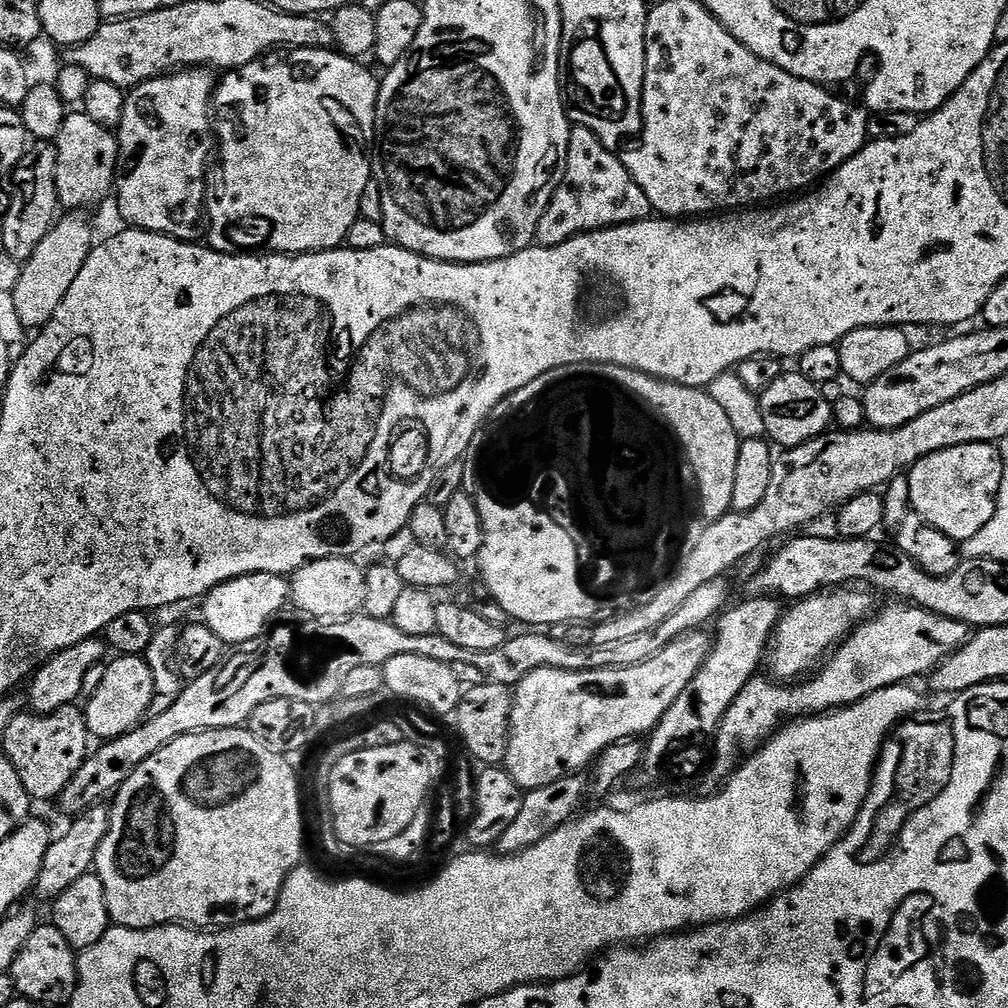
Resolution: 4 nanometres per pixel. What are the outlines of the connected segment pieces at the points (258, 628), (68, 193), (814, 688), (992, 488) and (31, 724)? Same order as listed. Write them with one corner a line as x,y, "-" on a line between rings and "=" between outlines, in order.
265,572
246,574
214,586
208,591
208,595
203,597
203,604
202,623
212,630
226,646
248,644
251,640
258,639
260,635
263,637
269,631
273,621
277,619
275,616
284,607
289,607
290,584
285,577
278,574
=
83,110
65,115
62,130
54,141
56,146
56,198
64,210
92,208
114,192
118,180
120,142
117,133
98,126
=
911,602
892,603
896,604
886,605
881,612
879,609
849,636
843,637
826,662
807,678
793,684
772,678
749,680
716,729
711,775
716,775
720,782
727,781
747,757
763,748
780,731
785,722
844,708
883,688
908,684
915,676
927,677
933,668
968,641
969,625
917,608
=
995,443
938,450
922,458
906,473
910,482
911,511
952,540
963,542
974,538
974,534
994,518
1003,469
1000,450
=
63,704
45,716
31,710
21,711
6,726
6,738
2,741
3,755
18,770
18,778
22,778
22,786
26,786
33,801
55,801
78,774
82,762
87,758
90,745
88,723
83,711
76,704

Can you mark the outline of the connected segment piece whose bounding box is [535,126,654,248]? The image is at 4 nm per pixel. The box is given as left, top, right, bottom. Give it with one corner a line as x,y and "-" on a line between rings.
579,126
572,128
564,177
538,222
535,243
539,247
562,246
562,242
575,236
647,220
653,215
652,203
642,194
638,182
634,182
630,170
626,170
623,159
616,155
613,149
602,146
590,130

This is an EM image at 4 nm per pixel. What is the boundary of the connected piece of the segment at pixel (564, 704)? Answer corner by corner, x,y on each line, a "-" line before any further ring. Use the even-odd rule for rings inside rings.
701,630
679,636
657,656
638,666
585,672
543,668
526,674
526,678
522,678
522,682
516,685
512,697
508,749
503,763
510,778
514,778
514,782
518,782
518,786
525,790
550,786
550,782
558,782
564,776
583,773
583,768
587,769
611,744
651,733
666,710
670,710
678,694
690,686
694,674
698,674
706,662
713,642
713,637
706,633

